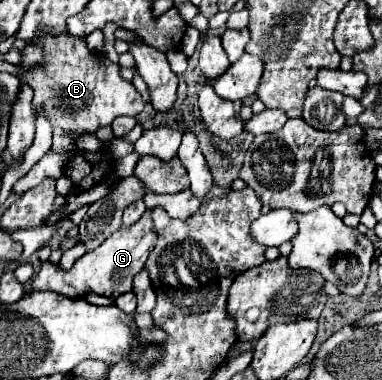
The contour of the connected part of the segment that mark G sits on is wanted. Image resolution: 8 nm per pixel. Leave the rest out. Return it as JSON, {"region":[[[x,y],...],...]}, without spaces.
{"region":[[[146,211],[144,217],[140,217],[140,221],[136,225],[132,225],[130,229],[120,227],[98,249],[84,253],[68,271],[62,269],[60,263],[52,263],[48,259],[50,249],[42,247],[38,251],[42,265],[40,265],[40,271],[30,281],[30,289],[32,291],[54,291],[54,293],[60,293],[60,295],[72,297],[72,299],[84,297],[86,293],[92,291],[92,293],[116,299],[120,293],[132,291],[132,281],[144,269],[144,263],[146,263],[148,253],[154,247],[154,243],[156,243],[156,233],[152,233],[150,211]]]}

